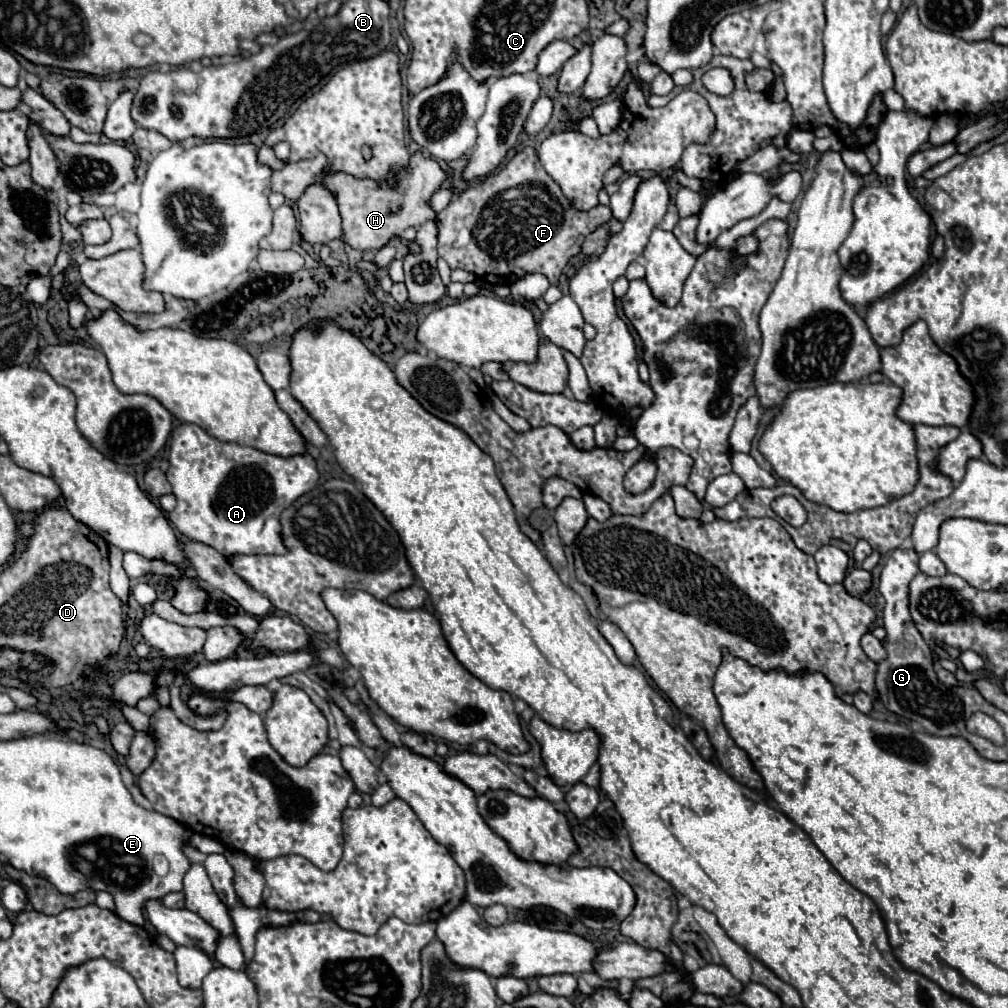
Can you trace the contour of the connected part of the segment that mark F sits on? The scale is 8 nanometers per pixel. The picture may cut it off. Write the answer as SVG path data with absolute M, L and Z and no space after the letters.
M526 146L518 152L500 172L488 176L478 186L470 186L462 190L442 212L436 216L438 224L438 256L444 258L450 268L462 268L470 274L498 286L510 286L526 274L538 272L544 274L550 284L558 286L558 278L572 256L582 250L582 242L590 232L598 226L606 224L612 218L608 206L594 206L588 212L576 210L570 200L562 194L558 184L554 184L552 176L542 168L538 154L532 146Z

